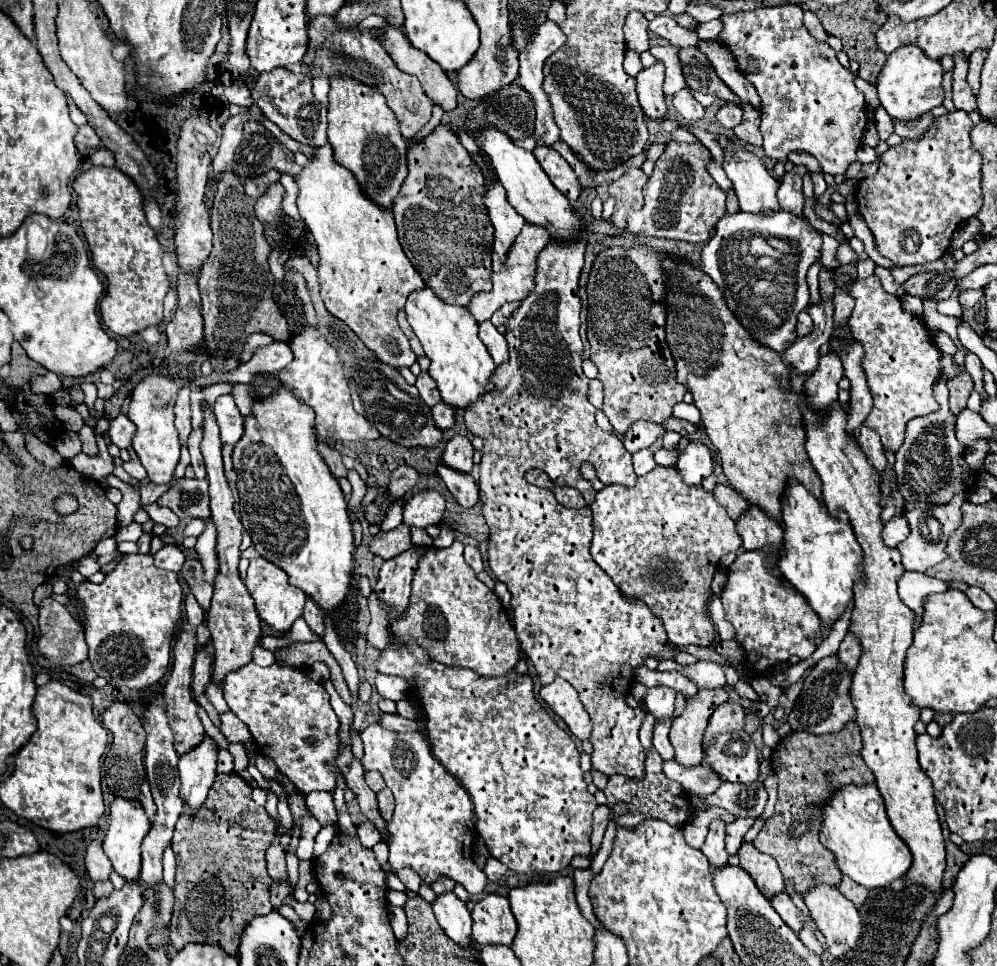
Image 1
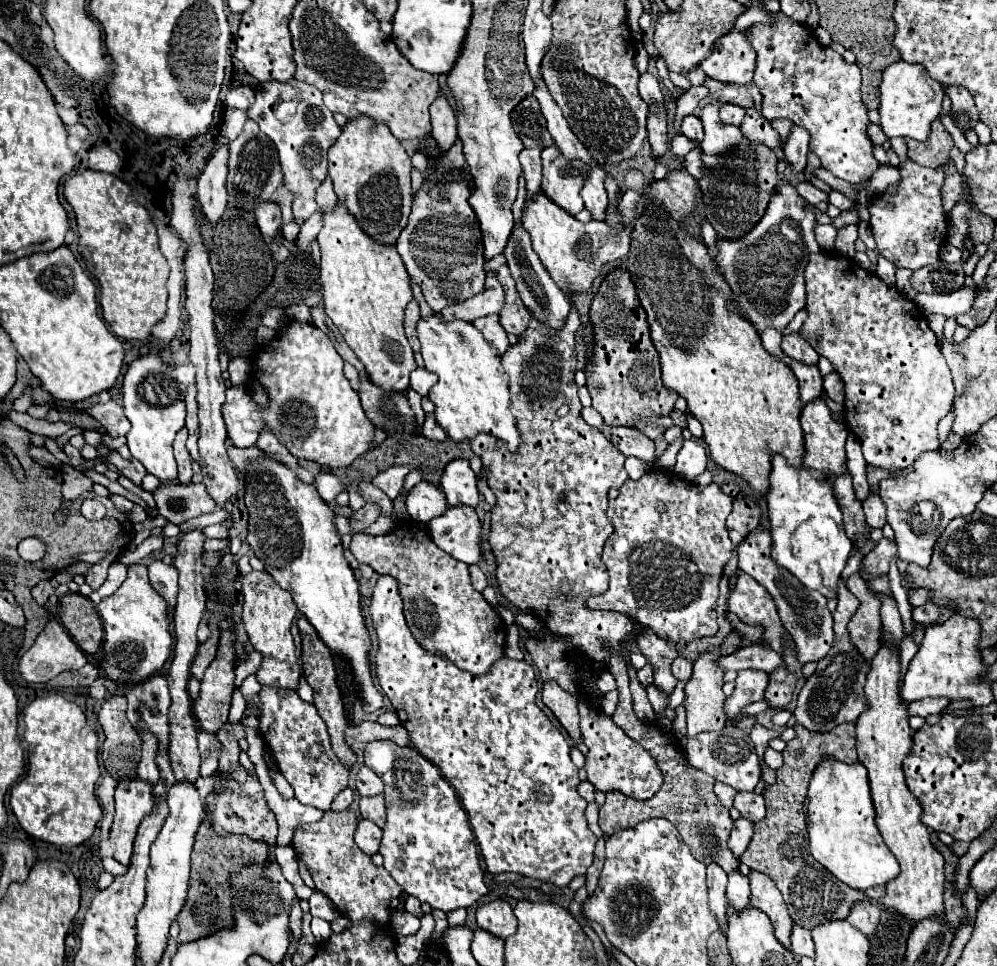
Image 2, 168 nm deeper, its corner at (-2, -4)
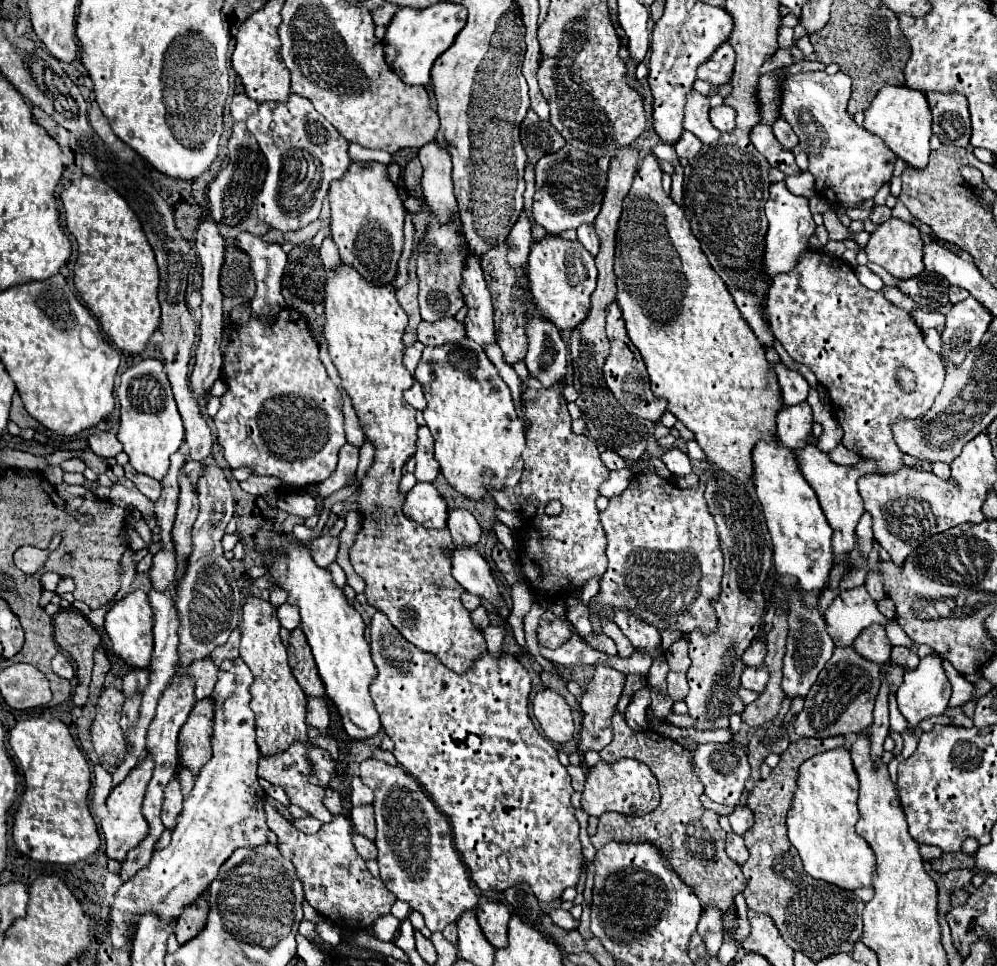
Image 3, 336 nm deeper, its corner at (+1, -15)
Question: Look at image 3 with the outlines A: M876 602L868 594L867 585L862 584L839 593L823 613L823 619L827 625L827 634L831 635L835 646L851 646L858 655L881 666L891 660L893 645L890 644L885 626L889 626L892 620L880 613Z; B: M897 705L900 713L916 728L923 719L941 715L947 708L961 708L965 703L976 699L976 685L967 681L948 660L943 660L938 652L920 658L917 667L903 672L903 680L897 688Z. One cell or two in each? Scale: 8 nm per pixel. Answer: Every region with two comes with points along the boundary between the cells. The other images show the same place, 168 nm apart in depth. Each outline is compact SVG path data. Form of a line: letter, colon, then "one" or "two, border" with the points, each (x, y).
A: two, border (884, 626), (873, 623), (865, 628), (853, 640), (851, 645)
B: two, border (943, 660), (943, 670), (952, 688), (948, 701), (949, 707)

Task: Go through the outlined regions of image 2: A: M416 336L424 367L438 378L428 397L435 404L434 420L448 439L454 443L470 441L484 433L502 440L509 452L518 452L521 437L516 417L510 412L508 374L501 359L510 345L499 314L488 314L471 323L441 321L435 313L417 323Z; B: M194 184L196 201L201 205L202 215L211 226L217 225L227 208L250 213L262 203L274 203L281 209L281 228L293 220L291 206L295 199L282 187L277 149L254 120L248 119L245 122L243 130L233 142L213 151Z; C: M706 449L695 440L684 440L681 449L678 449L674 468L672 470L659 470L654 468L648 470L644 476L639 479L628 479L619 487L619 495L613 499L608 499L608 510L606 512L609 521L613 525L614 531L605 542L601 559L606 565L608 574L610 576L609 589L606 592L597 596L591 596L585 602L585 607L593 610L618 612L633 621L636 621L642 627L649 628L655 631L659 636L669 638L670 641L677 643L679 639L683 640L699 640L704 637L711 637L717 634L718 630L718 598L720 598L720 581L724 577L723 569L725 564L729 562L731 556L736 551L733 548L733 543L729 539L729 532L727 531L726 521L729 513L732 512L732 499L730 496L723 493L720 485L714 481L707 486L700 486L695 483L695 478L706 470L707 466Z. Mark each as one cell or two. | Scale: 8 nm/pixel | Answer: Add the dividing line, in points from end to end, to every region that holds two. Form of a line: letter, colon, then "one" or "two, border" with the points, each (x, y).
A: two, border (472, 323), (496, 347), (500, 355)
B: two, border (228, 145), (227, 171), (224, 184), (227, 195), (227, 207)
C: two, border (671, 470), (689, 481), (694, 481)

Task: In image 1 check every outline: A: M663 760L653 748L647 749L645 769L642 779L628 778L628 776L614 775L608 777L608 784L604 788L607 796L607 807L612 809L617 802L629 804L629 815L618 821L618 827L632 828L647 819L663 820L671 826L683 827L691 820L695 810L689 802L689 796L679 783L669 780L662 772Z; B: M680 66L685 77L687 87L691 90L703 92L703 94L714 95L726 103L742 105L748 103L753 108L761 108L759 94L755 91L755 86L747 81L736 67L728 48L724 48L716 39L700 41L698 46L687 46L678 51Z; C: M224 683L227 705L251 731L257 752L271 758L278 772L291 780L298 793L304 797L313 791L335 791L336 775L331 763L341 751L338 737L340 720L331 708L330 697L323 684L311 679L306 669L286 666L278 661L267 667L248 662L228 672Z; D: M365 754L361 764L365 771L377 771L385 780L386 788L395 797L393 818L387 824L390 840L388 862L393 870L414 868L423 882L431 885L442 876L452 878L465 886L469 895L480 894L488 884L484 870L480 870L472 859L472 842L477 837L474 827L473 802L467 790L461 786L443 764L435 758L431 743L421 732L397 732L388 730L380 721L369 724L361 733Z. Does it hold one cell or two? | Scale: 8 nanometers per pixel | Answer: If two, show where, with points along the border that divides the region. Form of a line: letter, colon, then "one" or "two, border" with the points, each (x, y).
A: one
B: two, border (698, 46), (722, 82), (743, 101)
C: one
D: one

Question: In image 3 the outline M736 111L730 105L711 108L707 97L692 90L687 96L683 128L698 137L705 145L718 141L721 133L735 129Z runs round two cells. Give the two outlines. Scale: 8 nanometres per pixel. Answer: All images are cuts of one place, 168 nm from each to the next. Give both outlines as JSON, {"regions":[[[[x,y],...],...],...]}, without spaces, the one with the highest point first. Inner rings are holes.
{"regions":[[[[692,90],[687,96],[687,102],[684,109],[683,128],[690,131],[698,137],[705,145],[713,144],[721,136],[719,129],[712,125],[709,112],[711,106],[707,97]]],[[[720,105],[710,109],[709,118],[721,133],[726,133],[735,129],[736,124],[736,111],[730,105]]]]}

